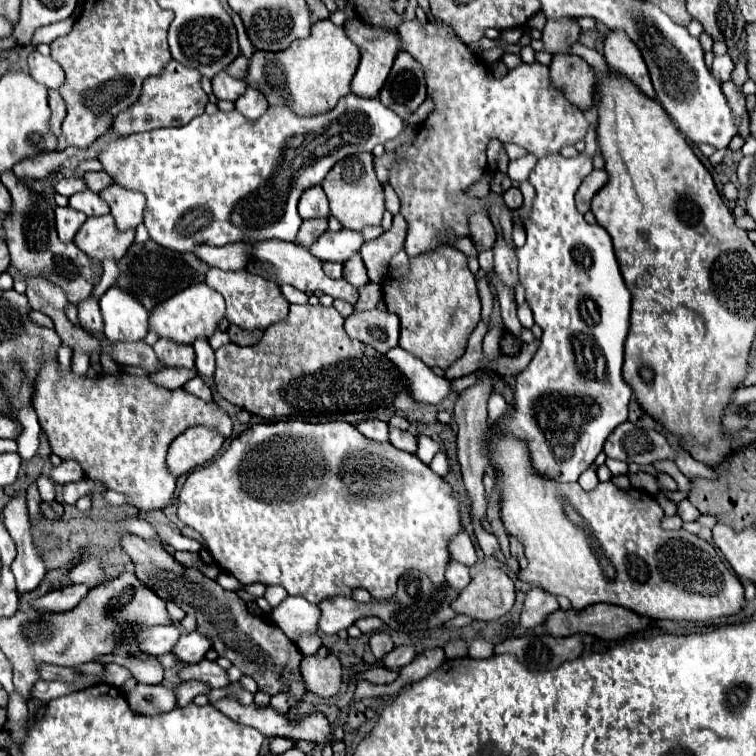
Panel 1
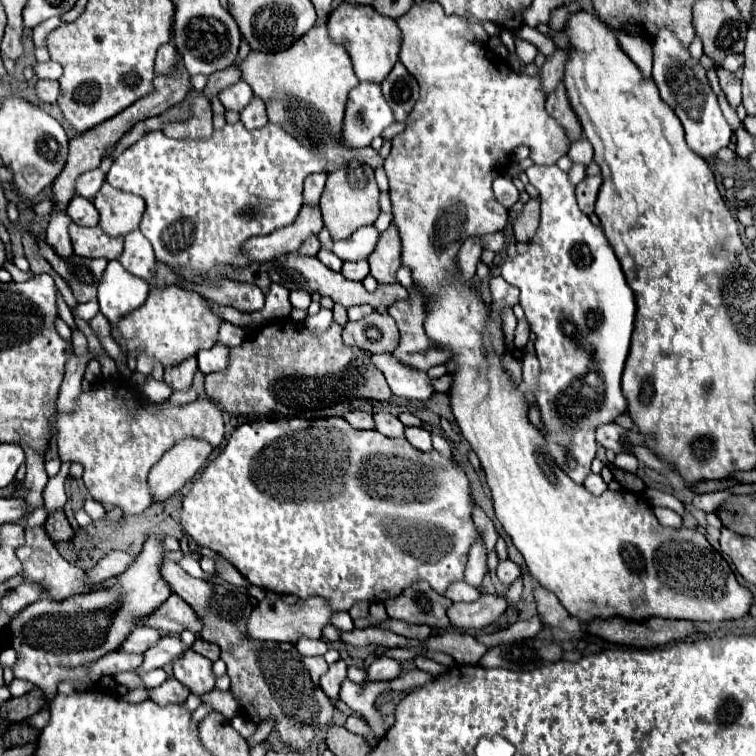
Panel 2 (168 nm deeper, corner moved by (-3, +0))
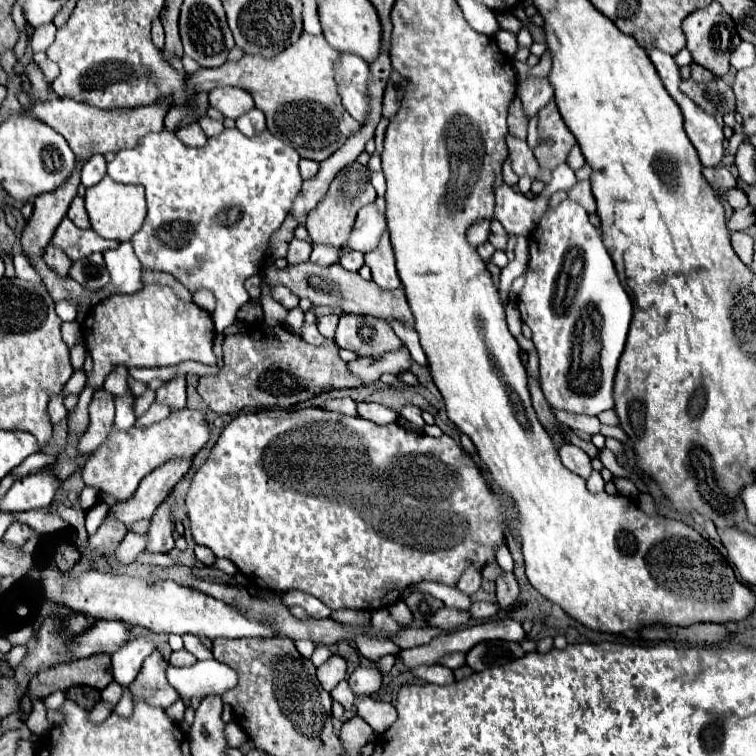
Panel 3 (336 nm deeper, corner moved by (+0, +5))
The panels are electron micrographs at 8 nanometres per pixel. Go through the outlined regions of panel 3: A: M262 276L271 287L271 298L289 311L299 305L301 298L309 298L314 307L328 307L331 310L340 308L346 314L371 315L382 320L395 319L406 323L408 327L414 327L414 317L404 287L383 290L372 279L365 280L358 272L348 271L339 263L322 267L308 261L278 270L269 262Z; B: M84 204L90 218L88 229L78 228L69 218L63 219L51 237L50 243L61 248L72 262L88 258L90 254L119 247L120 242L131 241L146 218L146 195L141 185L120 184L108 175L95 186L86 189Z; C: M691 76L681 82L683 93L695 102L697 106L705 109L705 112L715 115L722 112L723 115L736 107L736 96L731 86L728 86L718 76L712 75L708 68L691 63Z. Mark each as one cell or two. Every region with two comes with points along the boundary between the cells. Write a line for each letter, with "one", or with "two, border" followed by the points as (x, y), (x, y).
A: two, border (271, 287), (276, 284), (286, 285), (299, 299)
B: two, border (89, 227), (102, 237), (118, 239), (120, 241)
C: two, border (690, 78), (699, 83), (706, 83), (717, 79)

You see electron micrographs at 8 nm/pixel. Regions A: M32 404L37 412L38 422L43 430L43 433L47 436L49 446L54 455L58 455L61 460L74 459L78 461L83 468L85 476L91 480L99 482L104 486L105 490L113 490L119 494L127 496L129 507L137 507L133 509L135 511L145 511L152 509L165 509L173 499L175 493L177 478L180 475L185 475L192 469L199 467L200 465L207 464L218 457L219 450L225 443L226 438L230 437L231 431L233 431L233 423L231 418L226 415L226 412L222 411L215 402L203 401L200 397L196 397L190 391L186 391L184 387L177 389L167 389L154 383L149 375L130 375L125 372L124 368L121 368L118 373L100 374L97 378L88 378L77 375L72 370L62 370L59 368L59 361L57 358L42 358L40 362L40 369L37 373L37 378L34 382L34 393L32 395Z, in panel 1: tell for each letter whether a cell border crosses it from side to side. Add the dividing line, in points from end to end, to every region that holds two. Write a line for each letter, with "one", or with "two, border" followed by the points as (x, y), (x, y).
A: two, border (225, 438), (206, 424), (197, 424), (181, 432), (166, 452), (167, 467), (176, 478)

